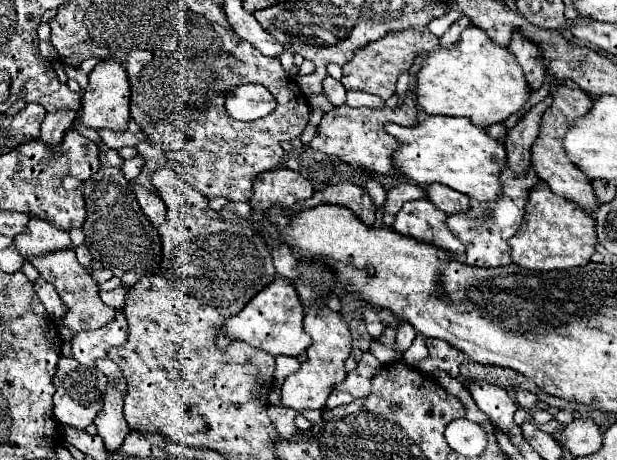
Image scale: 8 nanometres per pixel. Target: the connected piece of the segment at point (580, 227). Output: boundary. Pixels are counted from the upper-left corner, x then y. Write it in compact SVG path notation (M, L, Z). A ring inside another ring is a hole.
M538 182L528 196L522 228L508 240L514 264L528 270L566 270L590 262L596 246L596 222L572 200L556 196L548 184Z

